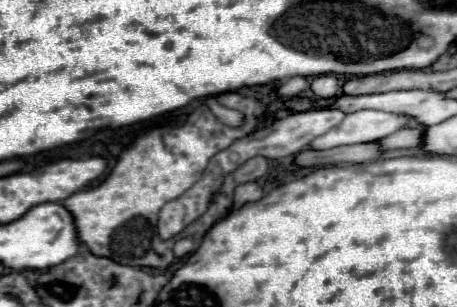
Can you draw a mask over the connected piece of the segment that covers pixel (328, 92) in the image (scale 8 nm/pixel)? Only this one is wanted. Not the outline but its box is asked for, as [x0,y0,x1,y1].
[312,76,340,98]

